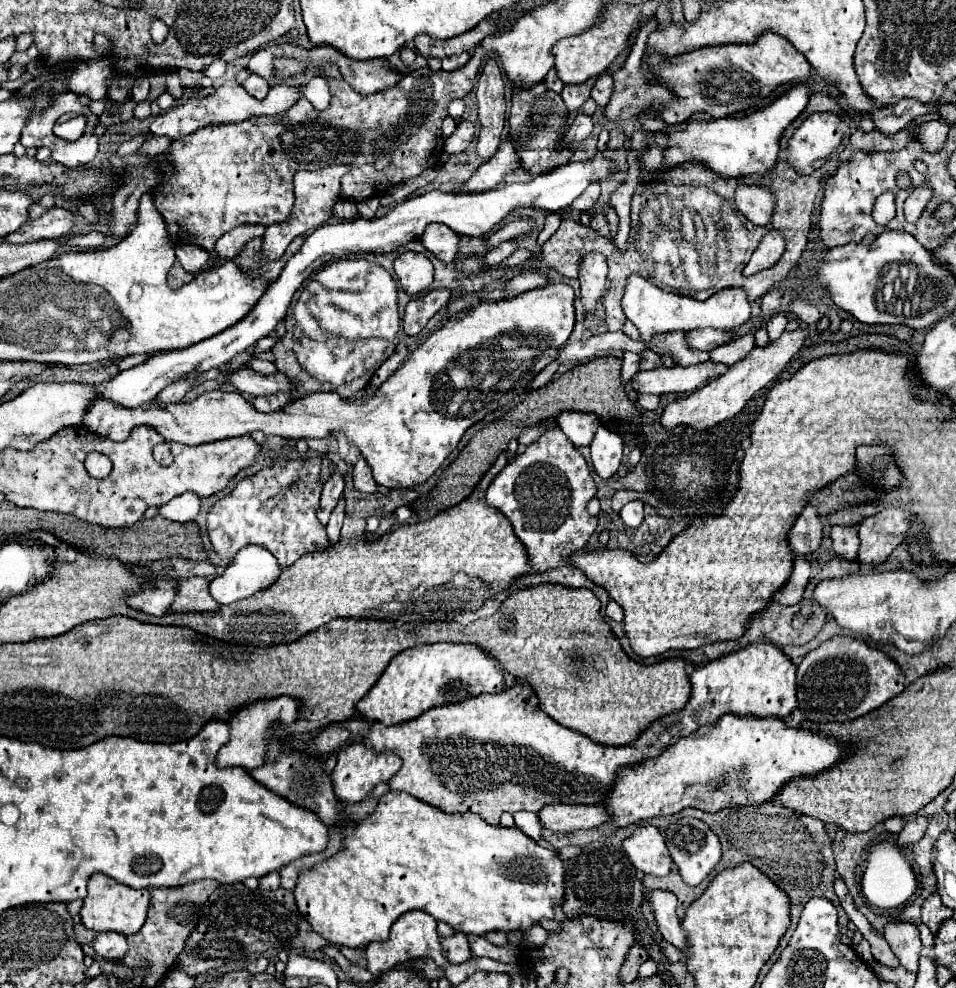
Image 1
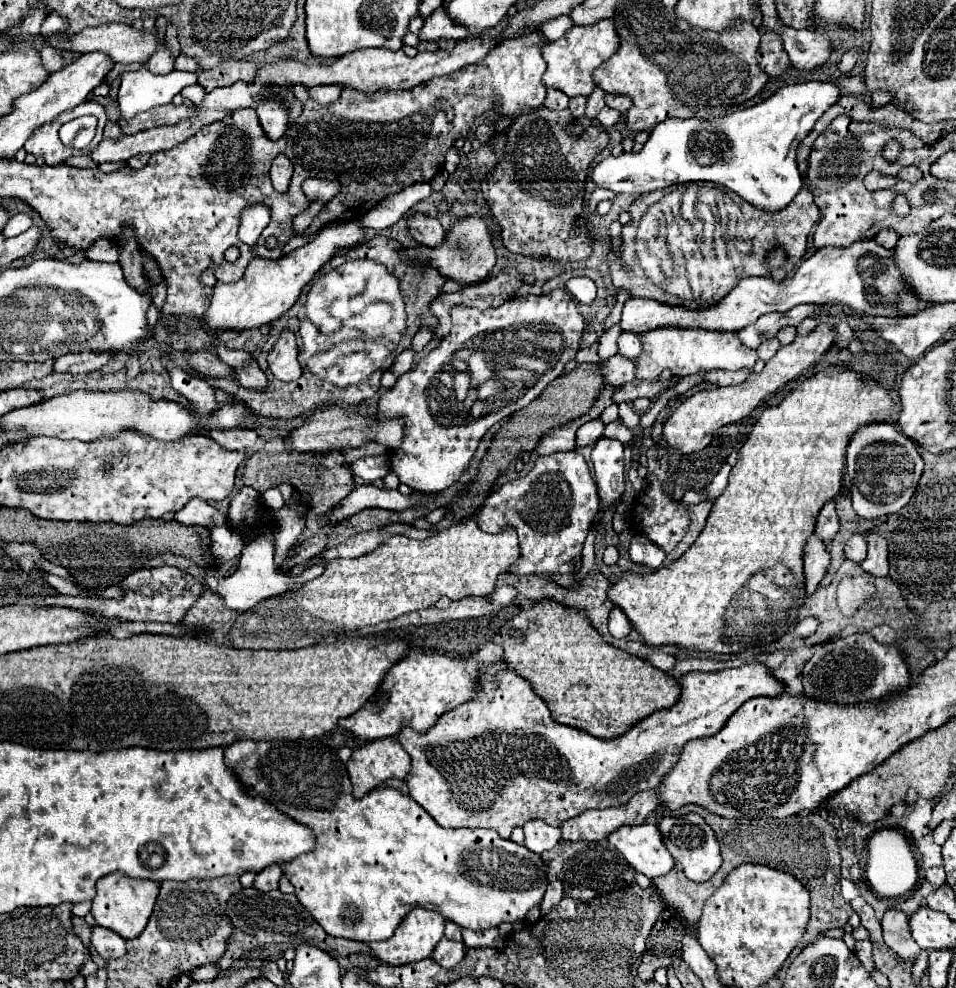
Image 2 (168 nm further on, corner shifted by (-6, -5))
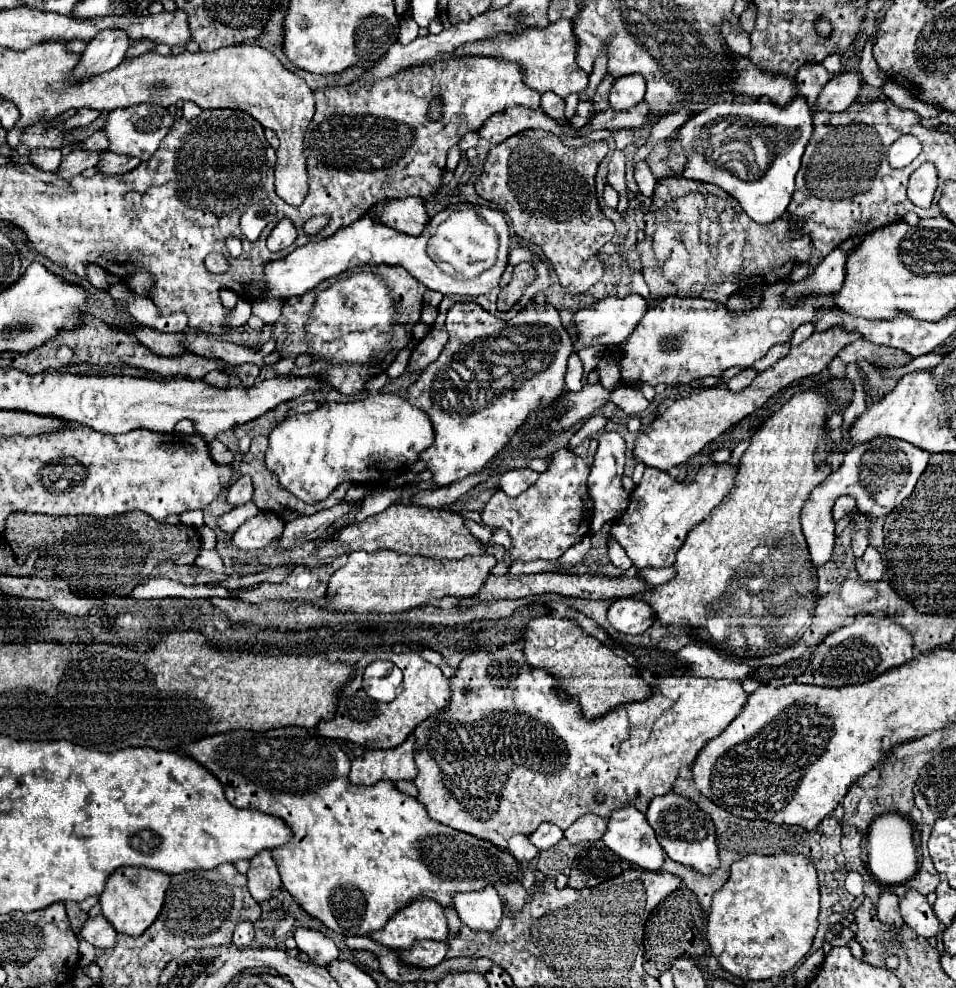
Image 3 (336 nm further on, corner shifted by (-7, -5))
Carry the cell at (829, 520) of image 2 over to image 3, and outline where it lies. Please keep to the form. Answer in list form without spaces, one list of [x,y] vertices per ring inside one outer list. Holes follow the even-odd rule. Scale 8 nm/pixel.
[[[851,495],[839,497],[839,499],[835,501],[835,507],[833,507],[833,519],[839,521],[839,519],[843,519],[845,515],[849,515],[853,509],[855,509],[855,499],[853,499]]]

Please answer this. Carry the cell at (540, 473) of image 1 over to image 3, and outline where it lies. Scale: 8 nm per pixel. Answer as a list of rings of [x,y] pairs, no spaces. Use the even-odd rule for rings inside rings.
[[[569,449],[553,453],[551,467],[539,475],[539,479],[519,497],[507,497],[503,491],[495,491],[485,505],[481,517],[487,527],[501,527],[513,539],[513,549],[507,551],[505,561],[557,561],[571,545],[579,543],[591,527],[591,497],[587,491],[589,465]]]

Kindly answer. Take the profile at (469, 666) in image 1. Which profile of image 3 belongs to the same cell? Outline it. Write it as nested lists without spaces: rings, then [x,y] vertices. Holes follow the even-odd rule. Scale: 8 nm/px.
[[[365,653],[355,663],[355,677],[339,689],[339,703],[335,709],[335,717],[331,721],[321,721],[317,725],[319,735],[329,739],[345,739],[357,745],[365,745],[369,749],[395,749],[399,747],[413,729],[425,721],[431,713],[439,711],[449,703],[449,677],[441,673],[439,667],[427,663],[421,659],[419,653]],[[375,659],[389,659],[403,671],[403,691],[401,695],[391,703],[379,703],[367,697],[367,693],[361,687],[361,675],[363,669],[375,661]]]

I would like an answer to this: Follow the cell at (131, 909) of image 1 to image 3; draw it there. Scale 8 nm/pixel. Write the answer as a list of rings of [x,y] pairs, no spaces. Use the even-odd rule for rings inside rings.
[[[119,867],[107,879],[105,891],[99,897],[103,915],[107,917],[107,921],[117,931],[137,937],[147,927],[151,927],[153,921],[157,919],[157,915],[163,907],[165,891],[167,891],[169,883],[171,883],[171,877],[167,873],[161,873],[161,871],[153,871],[153,869],[147,869],[147,867]]]

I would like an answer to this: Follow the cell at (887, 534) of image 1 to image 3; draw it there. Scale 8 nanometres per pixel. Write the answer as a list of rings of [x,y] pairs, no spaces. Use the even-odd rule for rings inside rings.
[[[867,547],[863,557],[855,559],[855,569],[863,581],[881,581],[883,579],[883,561],[875,547]]]

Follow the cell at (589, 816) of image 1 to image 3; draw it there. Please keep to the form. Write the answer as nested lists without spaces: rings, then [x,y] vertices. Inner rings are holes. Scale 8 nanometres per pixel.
[[[583,815],[565,831],[565,837],[571,843],[599,841],[603,837],[605,827],[607,827],[607,819],[599,819],[597,815]]]

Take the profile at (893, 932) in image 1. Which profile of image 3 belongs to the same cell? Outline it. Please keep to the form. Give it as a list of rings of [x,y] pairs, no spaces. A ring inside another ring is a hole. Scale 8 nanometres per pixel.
[[[891,891],[881,893],[879,903],[877,903],[877,917],[883,923],[891,923],[893,927],[903,925],[903,919],[899,913],[899,897],[895,893],[891,893]]]

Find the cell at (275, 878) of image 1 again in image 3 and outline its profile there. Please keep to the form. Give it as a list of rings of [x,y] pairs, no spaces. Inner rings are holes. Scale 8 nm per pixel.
[[[261,851],[251,859],[247,877],[249,877],[249,891],[257,903],[271,899],[271,895],[281,887],[281,877],[269,851]]]

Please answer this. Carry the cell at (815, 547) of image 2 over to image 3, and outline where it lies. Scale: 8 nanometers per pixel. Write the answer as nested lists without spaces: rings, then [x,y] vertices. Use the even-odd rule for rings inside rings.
[[[873,439],[871,443],[861,443],[845,453],[845,459],[837,471],[833,471],[821,485],[817,485],[803,505],[801,511],[801,529],[805,541],[809,545],[811,561],[815,567],[825,565],[833,553],[833,505],[841,495],[849,495],[849,491],[863,491],[863,509],[869,517],[885,517],[889,515],[903,499],[907,499],[917,485],[921,473],[929,463],[931,453],[899,439]]]

